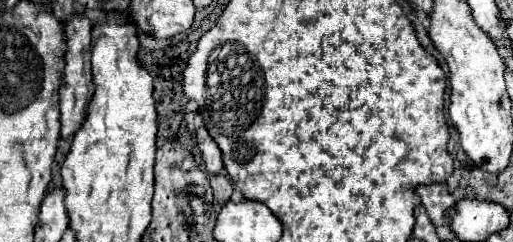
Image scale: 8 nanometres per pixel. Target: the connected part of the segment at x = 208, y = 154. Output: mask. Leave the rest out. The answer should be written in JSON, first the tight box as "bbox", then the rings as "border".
{"bbox":[196,127,224,173],"border":[[[200,127],[196,131],[196,145],[200,149],[200,155],[204,159],[204,165],[206,165],[208,173],[218,173],[224,167],[224,163],[222,163],[222,151],[216,145],[216,141],[210,137],[210,133],[208,133],[206,127]]]}

